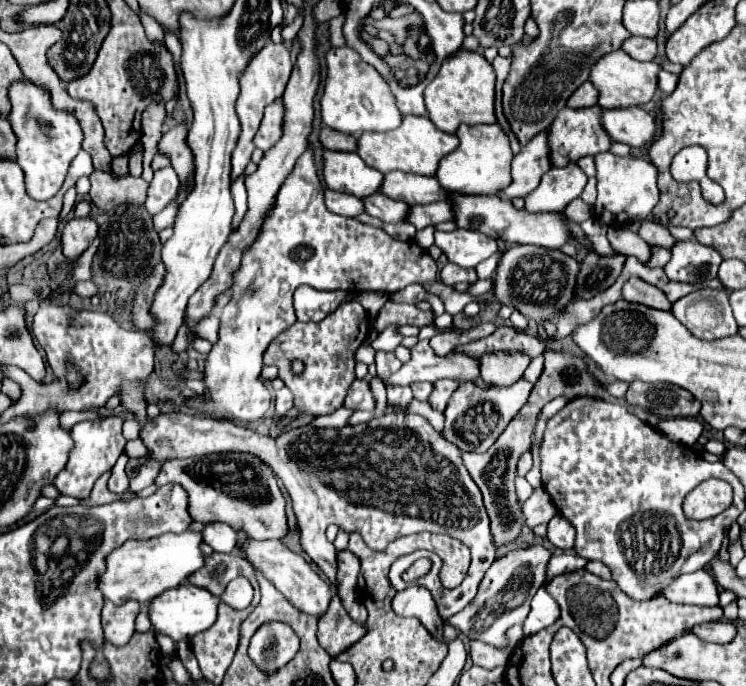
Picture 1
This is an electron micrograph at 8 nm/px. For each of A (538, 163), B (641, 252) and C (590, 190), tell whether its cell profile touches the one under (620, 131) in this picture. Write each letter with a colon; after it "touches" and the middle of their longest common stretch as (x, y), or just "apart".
A: apart
B: apart
C: apart

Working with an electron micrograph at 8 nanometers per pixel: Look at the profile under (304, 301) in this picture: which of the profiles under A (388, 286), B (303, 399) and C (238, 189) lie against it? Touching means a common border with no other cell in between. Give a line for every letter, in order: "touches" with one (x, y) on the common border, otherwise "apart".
A: touches (315, 288)
B: touches (326, 316)
C: apart

